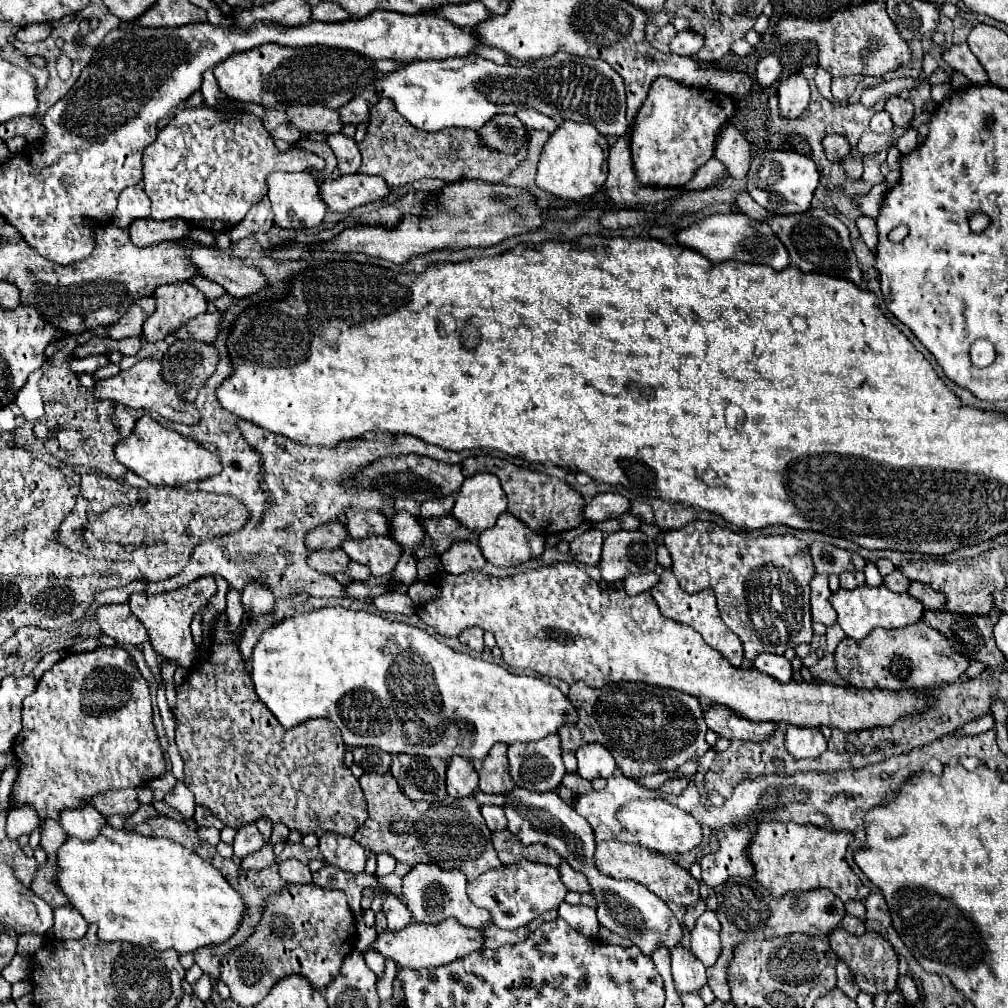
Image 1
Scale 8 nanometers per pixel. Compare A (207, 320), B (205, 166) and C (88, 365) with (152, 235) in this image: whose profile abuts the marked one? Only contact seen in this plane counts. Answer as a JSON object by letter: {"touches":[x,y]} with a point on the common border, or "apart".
{"A":"apart","B":{"touches":[172,218]},"C":"apart"}

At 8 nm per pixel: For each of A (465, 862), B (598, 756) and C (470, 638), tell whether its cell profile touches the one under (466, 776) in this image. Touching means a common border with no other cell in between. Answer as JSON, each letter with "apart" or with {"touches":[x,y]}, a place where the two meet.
{"A":{"touches":[459,797]},"B":"apart","C":"apart"}

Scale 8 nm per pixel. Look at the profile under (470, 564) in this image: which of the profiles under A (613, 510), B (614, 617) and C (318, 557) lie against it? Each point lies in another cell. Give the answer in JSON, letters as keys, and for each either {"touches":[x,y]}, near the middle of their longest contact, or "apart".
{"A":"apart","B":{"touches":[462,572]},"C":"apart"}

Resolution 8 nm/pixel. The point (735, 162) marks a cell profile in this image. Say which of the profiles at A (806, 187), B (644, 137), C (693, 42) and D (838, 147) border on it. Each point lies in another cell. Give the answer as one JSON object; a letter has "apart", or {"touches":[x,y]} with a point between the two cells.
{"A":{"touches":[748,166]},"B":{"touches":[717,137]},"C":"apart","D":"apart"}

